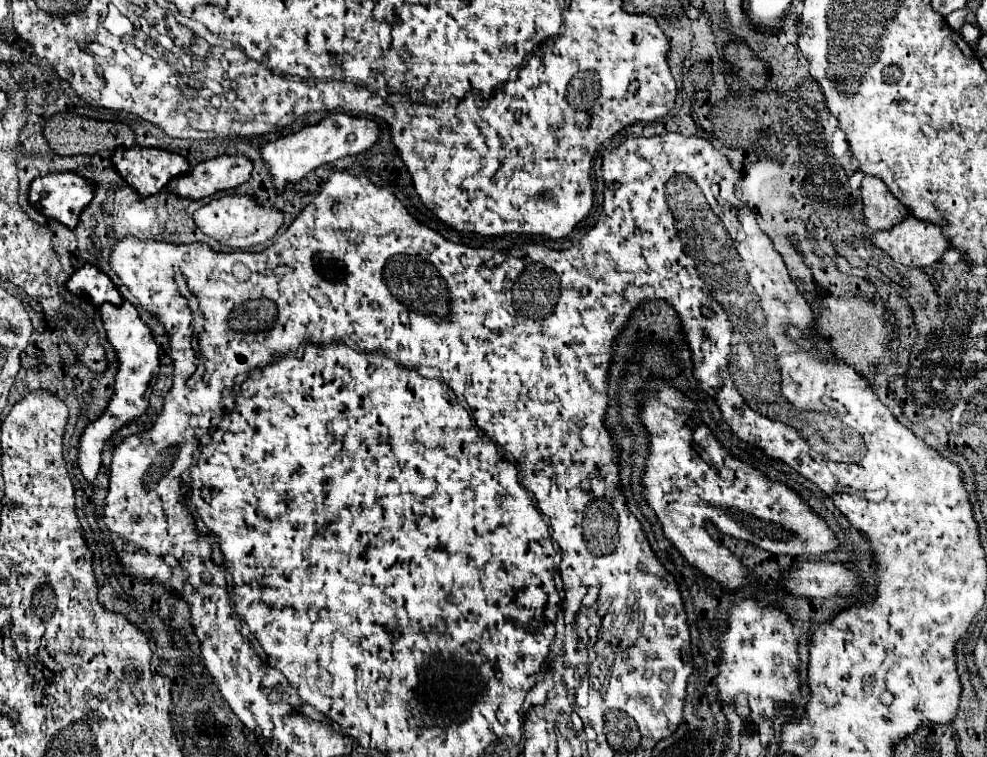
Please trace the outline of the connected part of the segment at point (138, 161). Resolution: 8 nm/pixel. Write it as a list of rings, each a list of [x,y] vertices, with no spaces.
[[[130,147],[112,153],[114,167],[138,193],[152,195],[166,187],[174,177],[188,173],[188,159],[158,147]]]

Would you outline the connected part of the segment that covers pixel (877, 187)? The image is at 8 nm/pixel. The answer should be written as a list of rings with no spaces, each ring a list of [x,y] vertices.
[[[866,175],[862,179],[862,199],[866,205],[864,213],[870,231],[890,229],[908,215],[908,207],[896,201],[886,183],[882,183],[882,179],[878,177]]]

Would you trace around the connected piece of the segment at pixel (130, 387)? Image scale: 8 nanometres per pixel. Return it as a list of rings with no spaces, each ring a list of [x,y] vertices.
[[[124,301],[122,305],[112,305],[112,303],[104,303],[100,307],[102,311],[102,323],[106,329],[106,335],[110,339],[110,343],[114,345],[118,359],[120,359],[120,369],[116,375],[116,387],[114,387],[114,395],[104,411],[102,417],[98,417],[94,423],[90,423],[84,429],[84,435],[80,439],[80,453],[78,453],[78,465],[82,469],[82,475],[86,481],[94,481],[98,475],[98,469],[102,465],[100,455],[104,451],[104,447],[110,443],[112,435],[118,433],[122,427],[126,427],[130,421],[140,419],[146,409],[148,409],[148,399],[152,393],[152,381],[154,377],[160,373],[160,347],[154,339],[154,333],[150,331],[148,325],[144,325],[144,321],[140,319],[138,309]]]

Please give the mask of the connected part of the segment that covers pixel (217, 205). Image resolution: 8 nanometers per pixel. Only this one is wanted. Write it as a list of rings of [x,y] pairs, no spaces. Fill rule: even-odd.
[[[236,193],[236,195],[224,195],[220,199],[206,203],[204,207],[200,207],[194,213],[194,221],[202,233],[210,235],[218,243],[234,247],[234,249],[250,249],[250,247],[268,243],[278,233],[278,229],[284,223],[284,213],[276,207],[260,205],[256,201],[256,197],[252,197],[252,195]]]

